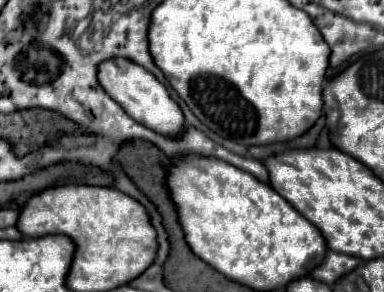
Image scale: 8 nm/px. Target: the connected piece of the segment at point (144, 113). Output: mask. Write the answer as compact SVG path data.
M114 58L106 60L98 66L98 80L102 88L136 120L142 122L146 128L158 132L158 134L178 134L178 130L186 128L184 114L180 106L170 98L168 90L142 66L134 64L126 58Z

